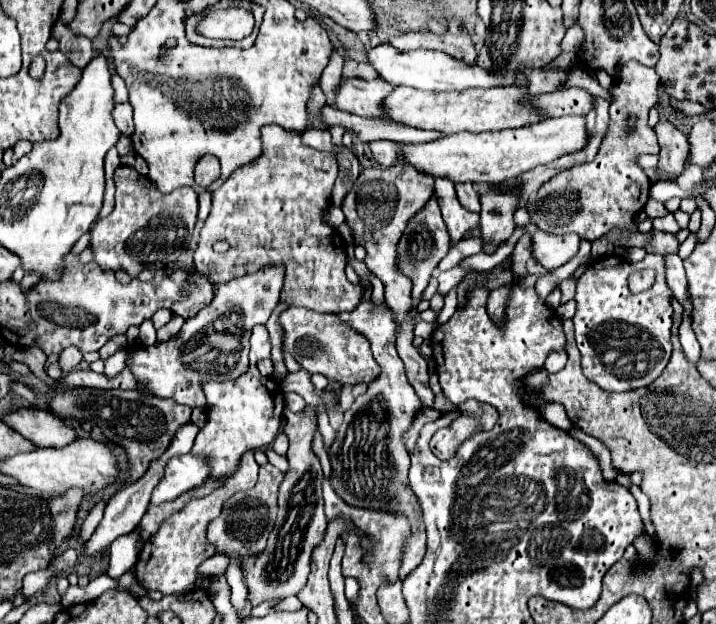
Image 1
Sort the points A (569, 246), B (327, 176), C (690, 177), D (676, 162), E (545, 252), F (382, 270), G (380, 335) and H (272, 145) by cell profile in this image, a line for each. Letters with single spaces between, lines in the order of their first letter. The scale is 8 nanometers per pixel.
A E
B H
C
D
F
G

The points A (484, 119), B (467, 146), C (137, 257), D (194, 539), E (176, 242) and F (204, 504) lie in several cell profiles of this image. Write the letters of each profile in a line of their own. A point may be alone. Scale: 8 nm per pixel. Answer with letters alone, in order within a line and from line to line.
A
B
C E
D F

